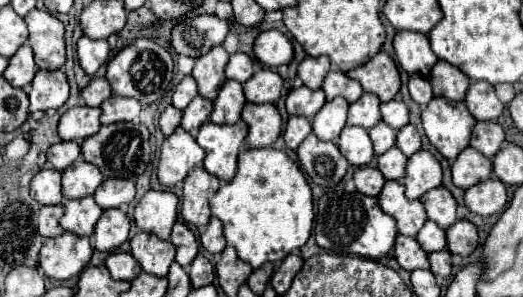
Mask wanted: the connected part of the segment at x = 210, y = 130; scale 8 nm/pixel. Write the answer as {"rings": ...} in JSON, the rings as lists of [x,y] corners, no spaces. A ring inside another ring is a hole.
{"rings":[[[238,121],[234,125],[216,125],[204,123],[196,137],[198,145],[206,151],[204,167],[210,175],[230,181],[236,173],[236,157],[240,153],[240,145],[246,137],[248,125]]]}

